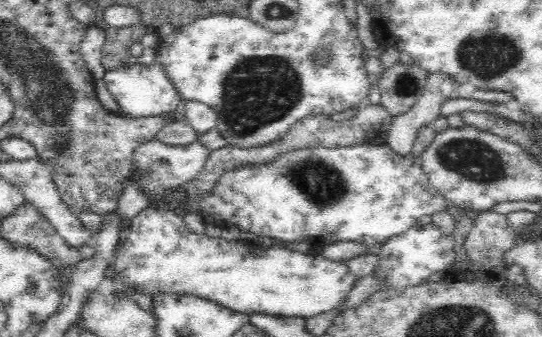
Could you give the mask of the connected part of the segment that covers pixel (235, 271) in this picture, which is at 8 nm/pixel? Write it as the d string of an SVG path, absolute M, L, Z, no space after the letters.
M150 205L143 211L140 211L133 219L131 219L130 225L128 226L126 238L122 241L122 246L120 250L116 253L115 261L112 263L113 275L110 277L111 281L111 295L115 297L122 297L125 299L132 299L133 295L193 295L195 297L200 297L201 299L209 299L223 307L232 309L237 313L244 314L263 314L272 316L281 316L284 318L298 318L298 317L313 317L318 313L323 313L323 311L329 311L333 309L336 305L339 305L343 298L349 293L349 290L353 287L353 284L357 281L353 275L350 274L348 267L345 263L341 261L331 261L325 259L322 255L313 256L310 254L304 254L297 251L289 250L283 247L269 247L265 249L263 253L255 255L246 252L240 241L228 241L225 238L219 237L209 237L204 232L197 233L192 232L187 228L187 224L184 222L184 217L179 216L173 212L173 210L167 210L165 205Z

